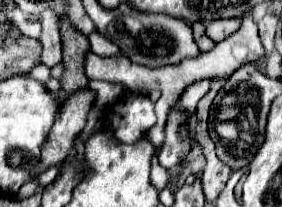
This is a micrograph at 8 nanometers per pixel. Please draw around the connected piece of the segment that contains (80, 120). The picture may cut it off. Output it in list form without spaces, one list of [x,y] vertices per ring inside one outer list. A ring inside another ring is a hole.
[[[80,90],[60,106],[54,126],[50,128],[48,138],[42,146],[40,160],[38,160],[38,166],[34,168],[34,174],[40,174],[50,166],[60,166],[70,156],[74,140],[86,124],[86,116],[92,102],[94,102],[94,92]]]

